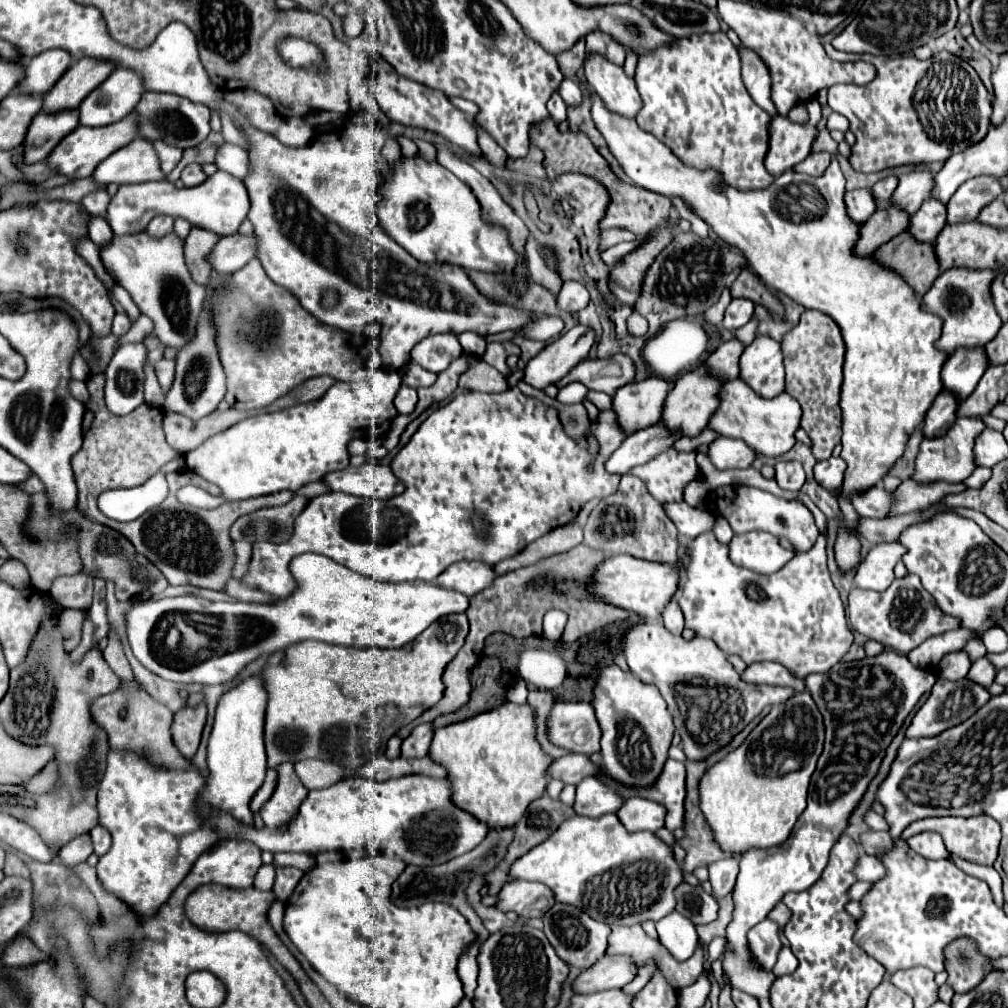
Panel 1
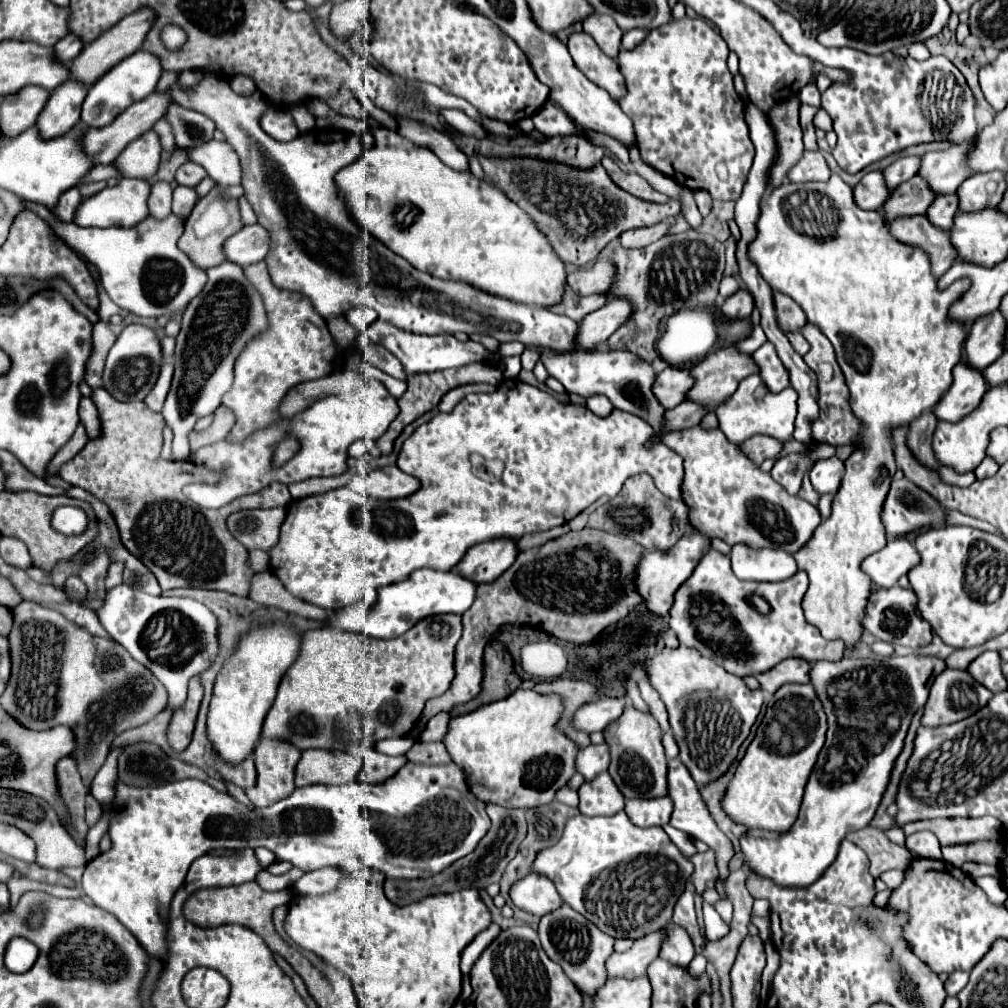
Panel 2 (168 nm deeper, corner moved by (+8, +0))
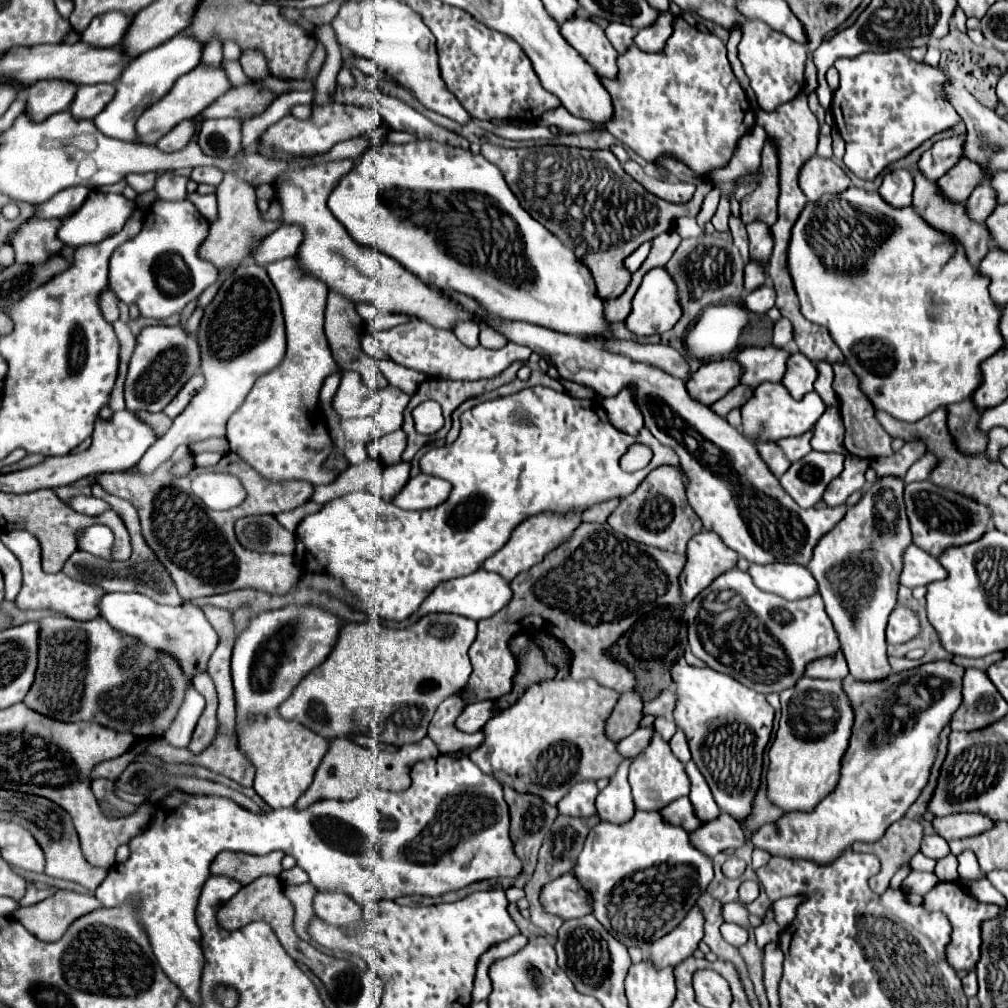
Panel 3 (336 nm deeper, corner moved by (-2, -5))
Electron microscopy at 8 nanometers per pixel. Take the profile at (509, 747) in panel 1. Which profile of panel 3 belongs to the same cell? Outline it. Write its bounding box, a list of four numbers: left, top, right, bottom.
[469,678,625,806]

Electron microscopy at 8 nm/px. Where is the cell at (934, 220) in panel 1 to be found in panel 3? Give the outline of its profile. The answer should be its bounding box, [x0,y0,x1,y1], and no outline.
[965,182,997,222]

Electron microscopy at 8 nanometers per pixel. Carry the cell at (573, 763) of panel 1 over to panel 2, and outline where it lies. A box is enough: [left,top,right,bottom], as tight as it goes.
[575,745,609,781]

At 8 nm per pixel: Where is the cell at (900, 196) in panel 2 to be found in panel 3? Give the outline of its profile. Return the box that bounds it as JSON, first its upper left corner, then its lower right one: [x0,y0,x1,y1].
[937,158,991,202]

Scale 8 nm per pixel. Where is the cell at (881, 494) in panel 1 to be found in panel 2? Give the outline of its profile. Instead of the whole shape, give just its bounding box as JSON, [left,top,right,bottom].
[881,479,943,541]

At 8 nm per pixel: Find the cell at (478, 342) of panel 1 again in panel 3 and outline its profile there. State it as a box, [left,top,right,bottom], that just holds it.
[453,322,479,348]

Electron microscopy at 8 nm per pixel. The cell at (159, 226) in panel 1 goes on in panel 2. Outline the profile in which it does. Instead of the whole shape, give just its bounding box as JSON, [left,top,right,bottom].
[149,181,171,219]

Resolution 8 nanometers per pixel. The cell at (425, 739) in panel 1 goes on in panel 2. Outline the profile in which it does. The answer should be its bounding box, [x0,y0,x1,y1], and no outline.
[417,713,449,743]

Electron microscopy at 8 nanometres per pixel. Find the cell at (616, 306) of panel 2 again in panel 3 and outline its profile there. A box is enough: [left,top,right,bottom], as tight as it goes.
[625,268,681,336]

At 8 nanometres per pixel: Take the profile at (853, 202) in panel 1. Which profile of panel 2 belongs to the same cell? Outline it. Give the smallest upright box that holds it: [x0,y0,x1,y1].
[853,173,889,211]

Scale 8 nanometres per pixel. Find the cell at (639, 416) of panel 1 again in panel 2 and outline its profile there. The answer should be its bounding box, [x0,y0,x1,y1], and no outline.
[655,367,693,409]

